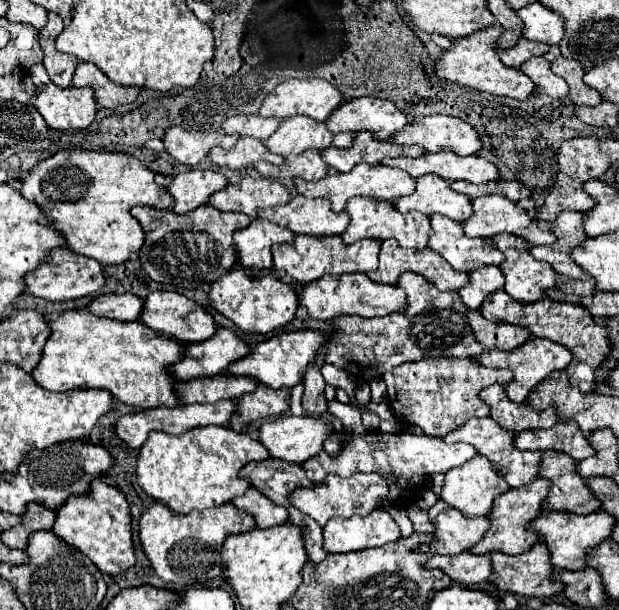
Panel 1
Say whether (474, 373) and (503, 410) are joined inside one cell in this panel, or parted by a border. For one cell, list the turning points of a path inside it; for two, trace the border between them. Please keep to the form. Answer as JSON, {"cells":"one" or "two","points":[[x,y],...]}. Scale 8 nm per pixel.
{"cells":"two","points":[[489,415],[490,405],[486,405],[486,402],[482,401],[481,396],[479,396],[481,390],[484,390],[491,384],[499,383],[506,385]]}

